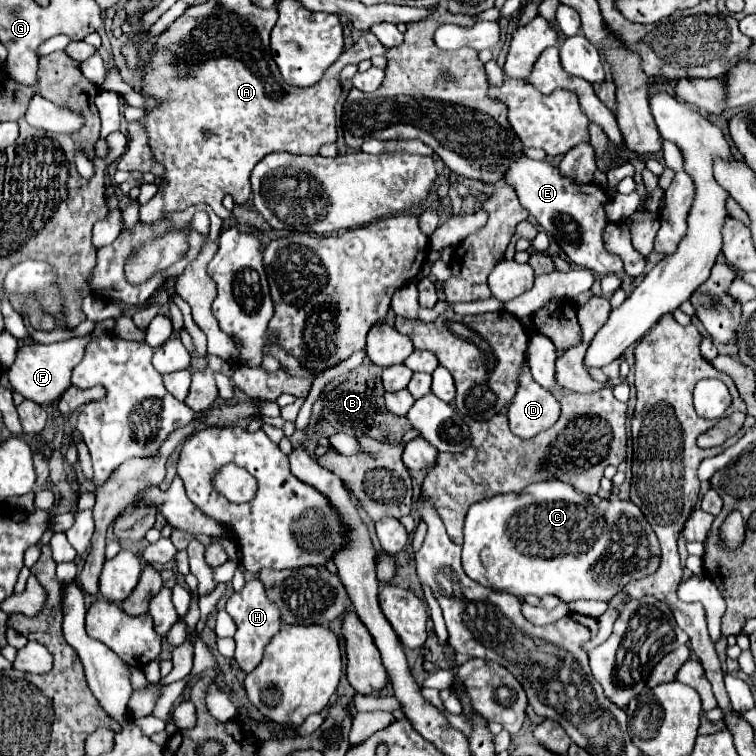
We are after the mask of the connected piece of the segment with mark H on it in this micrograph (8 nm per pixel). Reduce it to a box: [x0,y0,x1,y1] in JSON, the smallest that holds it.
[225,577,283,673]

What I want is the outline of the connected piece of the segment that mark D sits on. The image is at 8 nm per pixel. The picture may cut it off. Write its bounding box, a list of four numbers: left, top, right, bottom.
[507,363,559,439]

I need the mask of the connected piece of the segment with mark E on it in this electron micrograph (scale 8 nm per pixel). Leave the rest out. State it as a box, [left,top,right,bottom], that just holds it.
[505,157,623,273]

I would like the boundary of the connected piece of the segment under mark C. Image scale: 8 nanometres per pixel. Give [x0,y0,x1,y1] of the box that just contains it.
[461,481,661,603]

